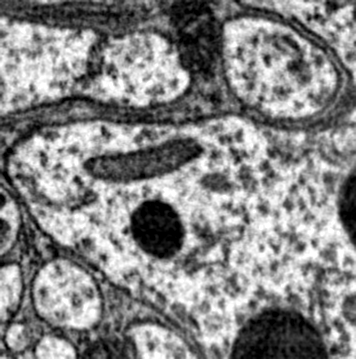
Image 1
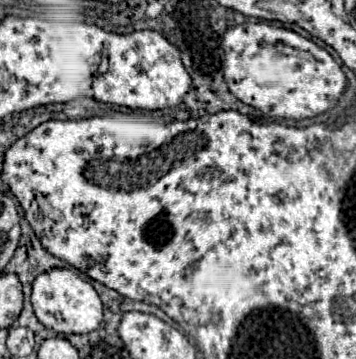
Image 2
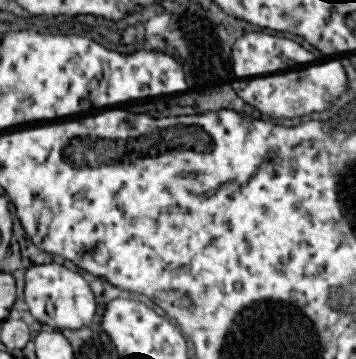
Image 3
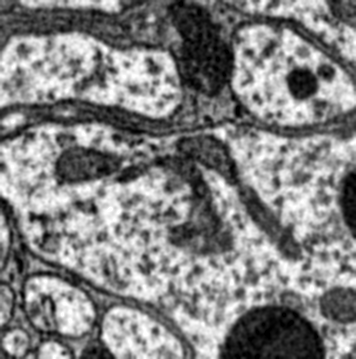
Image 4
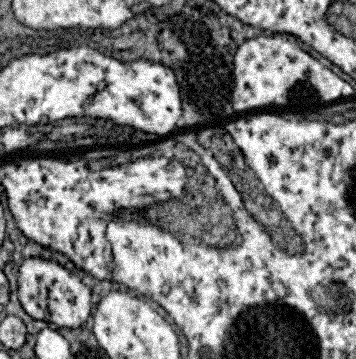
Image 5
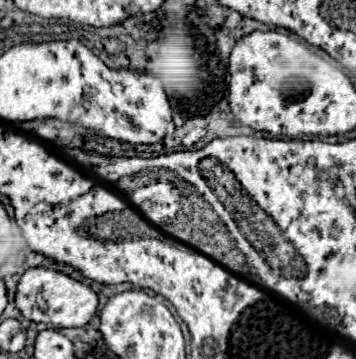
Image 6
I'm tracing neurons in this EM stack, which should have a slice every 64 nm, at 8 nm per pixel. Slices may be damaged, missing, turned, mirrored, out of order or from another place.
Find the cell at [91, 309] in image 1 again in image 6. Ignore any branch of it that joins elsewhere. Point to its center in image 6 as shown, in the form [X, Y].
[48, 297]

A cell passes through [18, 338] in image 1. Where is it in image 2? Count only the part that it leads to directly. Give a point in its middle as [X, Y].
[21, 342]

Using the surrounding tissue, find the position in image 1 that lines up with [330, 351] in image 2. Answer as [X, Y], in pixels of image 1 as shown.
[338, 353]

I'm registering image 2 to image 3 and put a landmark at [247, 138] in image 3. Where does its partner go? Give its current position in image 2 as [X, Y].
[250, 137]

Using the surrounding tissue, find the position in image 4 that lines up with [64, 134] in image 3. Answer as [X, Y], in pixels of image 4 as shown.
[69, 149]

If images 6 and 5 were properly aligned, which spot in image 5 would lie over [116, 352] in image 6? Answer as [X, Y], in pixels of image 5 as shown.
[104, 354]

